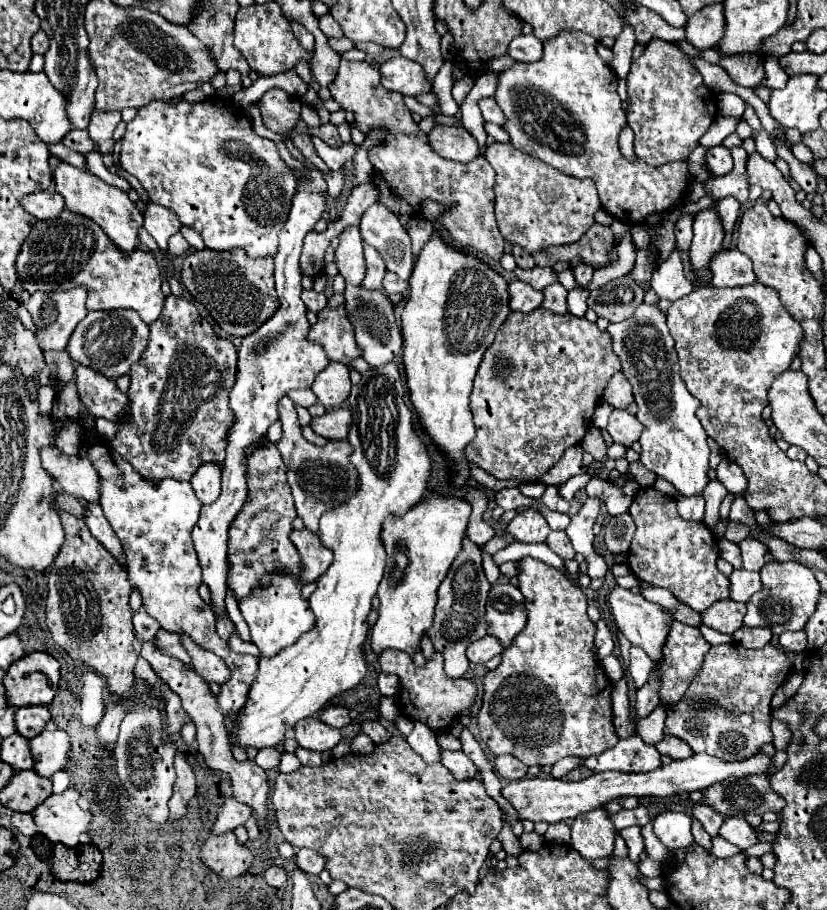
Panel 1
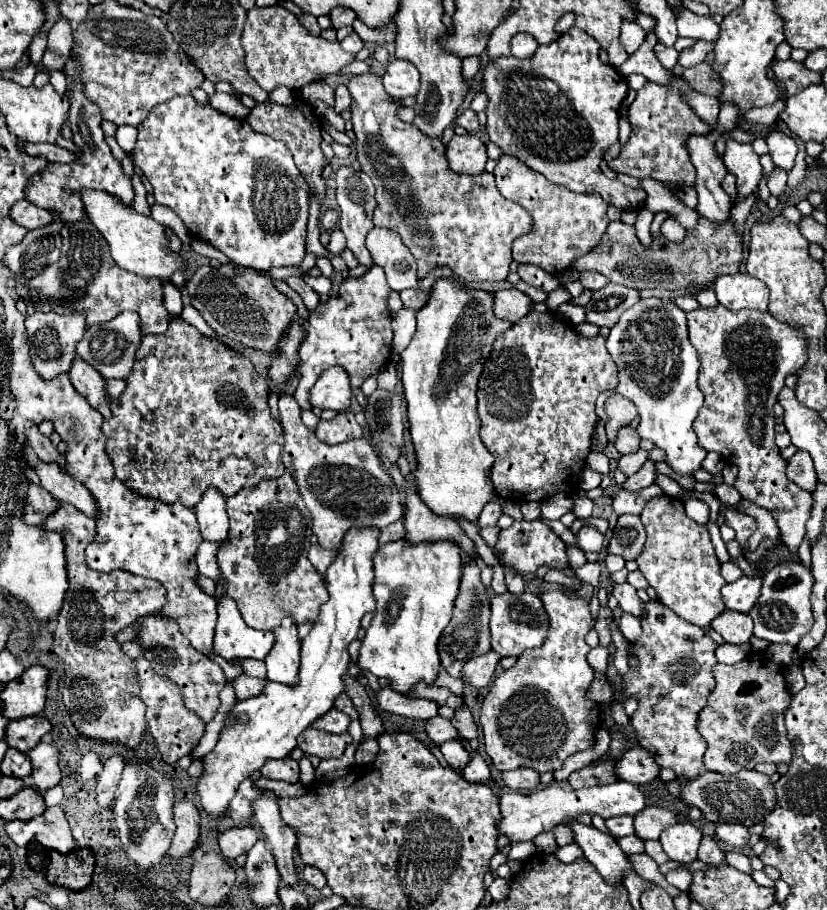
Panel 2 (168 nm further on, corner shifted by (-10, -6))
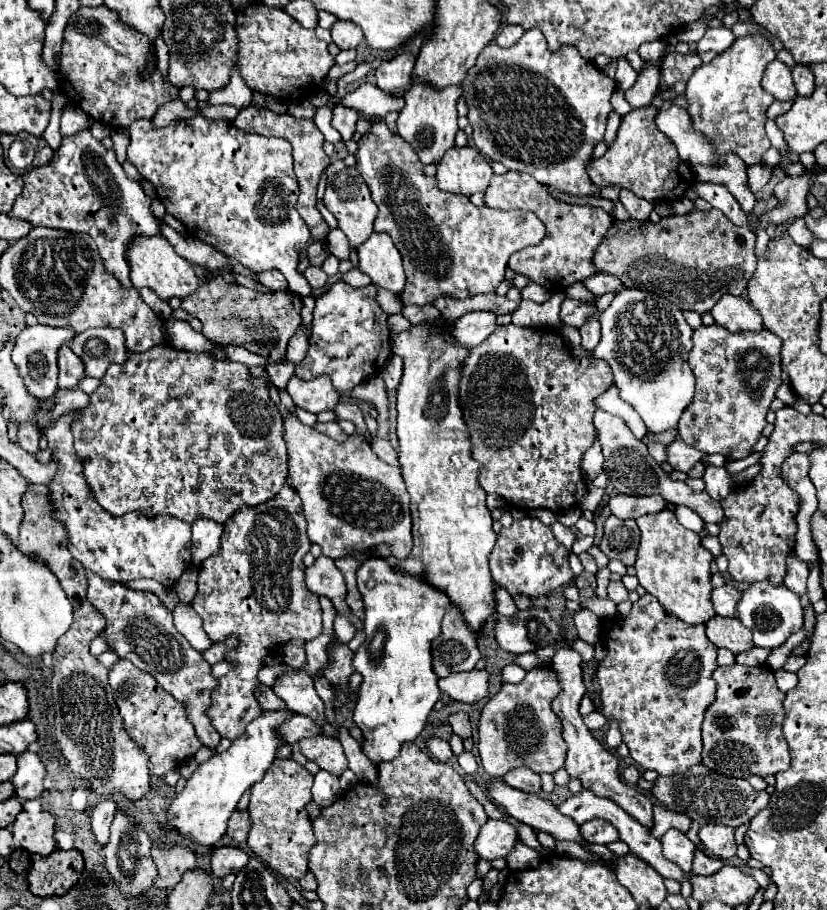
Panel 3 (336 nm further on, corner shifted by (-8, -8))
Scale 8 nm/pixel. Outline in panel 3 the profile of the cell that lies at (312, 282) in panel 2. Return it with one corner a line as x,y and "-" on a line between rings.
200,112
186,120
174,120
164,128
156,128
152,120
142,118
128,128
128,134
128,162
138,168
144,180
154,184
166,212
184,224
188,236
208,242
256,274
266,270
282,272
290,284
290,292
302,298
312,294
312,286
298,272
300,252
310,242
310,230
296,210
298,182
292,170
292,146
288,140
250,134
236,128
230,120
208,120

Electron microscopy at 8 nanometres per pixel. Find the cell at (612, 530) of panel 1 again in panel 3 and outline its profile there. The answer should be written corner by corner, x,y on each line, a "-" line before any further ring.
608,516
604,526
604,538
600,542
600,550
612,560
620,560
626,566
632,566
636,562
636,550
640,542
640,528
636,520
628,518
616,518

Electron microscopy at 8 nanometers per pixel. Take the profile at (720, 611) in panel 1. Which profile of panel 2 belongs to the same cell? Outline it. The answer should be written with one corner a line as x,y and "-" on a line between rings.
724,610
712,620
710,628
716,630
728,644
746,644
752,636
752,618
742,612

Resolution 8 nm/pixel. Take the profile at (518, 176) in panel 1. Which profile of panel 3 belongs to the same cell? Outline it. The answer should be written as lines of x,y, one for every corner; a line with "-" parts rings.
508,170
502,176
494,176
490,180
490,186
486,188
484,202
486,206
500,210
512,210
512,208
530,210
546,226
546,236
538,246
528,246
510,256
508,266
514,272
526,274
532,282
544,286
550,292
564,292
564,288
568,288
570,284
580,282
598,272
596,266
592,264
592,256
612,224
612,216
606,214
602,208
594,208
588,204
576,206
558,200
546,190
546,186
538,184
530,174
522,174
516,170

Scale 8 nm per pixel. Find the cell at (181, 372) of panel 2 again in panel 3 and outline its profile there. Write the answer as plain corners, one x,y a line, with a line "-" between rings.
164,344
152,346
146,352
132,352
124,364
112,364
108,368
106,376
102,378
102,386
90,396
90,406
82,408
82,416
78,418
78,422
72,424
72,434
74,434
74,448
84,464
84,476
90,488
94,490
98,504
114,516
138,510
146,516
170,514
184,522
194,522
196,518
210,518
224,524
232,516
232,512
236,512
236,508
240,508
242,504
256,506
260,502
266,502
280,492
282,484
286,484
288,454
282,440
282,416
268,396
266,382
262,378
254,378
246,364
216,360
208,354
174,350

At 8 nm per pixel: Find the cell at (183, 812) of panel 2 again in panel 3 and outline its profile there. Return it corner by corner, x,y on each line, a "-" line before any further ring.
166,846
166,848
152,848
154,862
158,866
156,886
158,888
172,888
182,880
182,874
196,866
196,856
188,846

